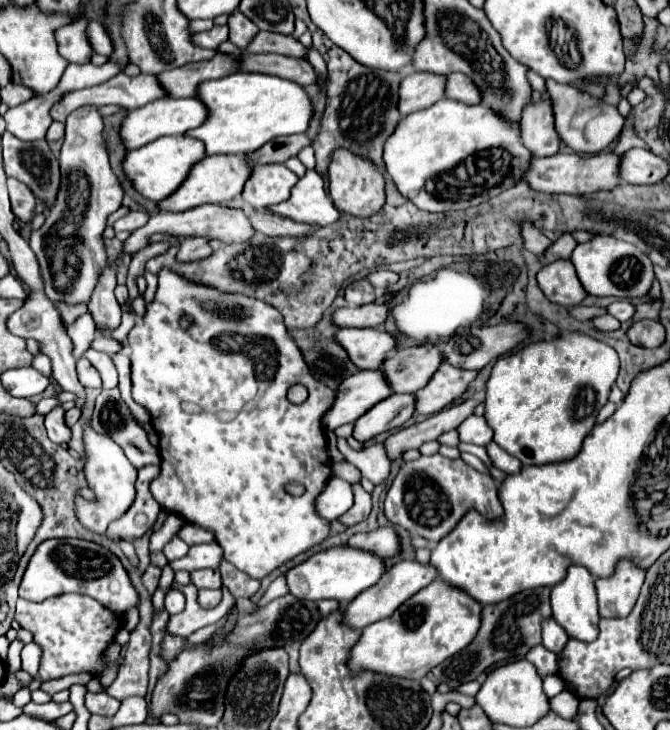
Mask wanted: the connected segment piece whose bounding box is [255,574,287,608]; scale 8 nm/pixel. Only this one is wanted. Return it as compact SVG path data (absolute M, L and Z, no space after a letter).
M285 574L283 576L279 576L269 588L267 588L267 592L263 594L263 598L255 604L257 608L263 608L265 604L269 604L271 600L275 600L275 598L279 598L279 596L285 596L287 594L287 586L285 586Z

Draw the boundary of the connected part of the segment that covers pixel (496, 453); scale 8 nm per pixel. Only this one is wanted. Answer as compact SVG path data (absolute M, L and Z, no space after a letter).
M489 442L489 444L487 444L487 454L489 454L493 466L499 468L499 470L503 470L503 472L507 472L507 474L513 474L513 472L521 470L521 462L515 460L515 458L513 458L511 454L507 454L505 450L501 450L495 442Z

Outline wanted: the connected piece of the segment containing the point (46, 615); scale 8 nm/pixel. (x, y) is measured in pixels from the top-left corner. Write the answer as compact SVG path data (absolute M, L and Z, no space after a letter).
M61 594L43 602L19 598L15 620L21 628L33 634L33 642L41 648L39 678L43 682L83 672L91 676L101 676L105 670L105 652L123 626L121 614L115 614L113 610L101 606L95 598L89 598L85 594Z

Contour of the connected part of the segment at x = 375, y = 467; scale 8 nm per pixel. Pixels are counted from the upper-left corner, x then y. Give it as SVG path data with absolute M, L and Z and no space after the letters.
M337 437L337 448L345 456L345 460L355 464L361 470L361 474L373 484L381 484L389 476L389 458L385 454L383 442L377 442L375 446L367 446L357 452L349 448L346 439Z

